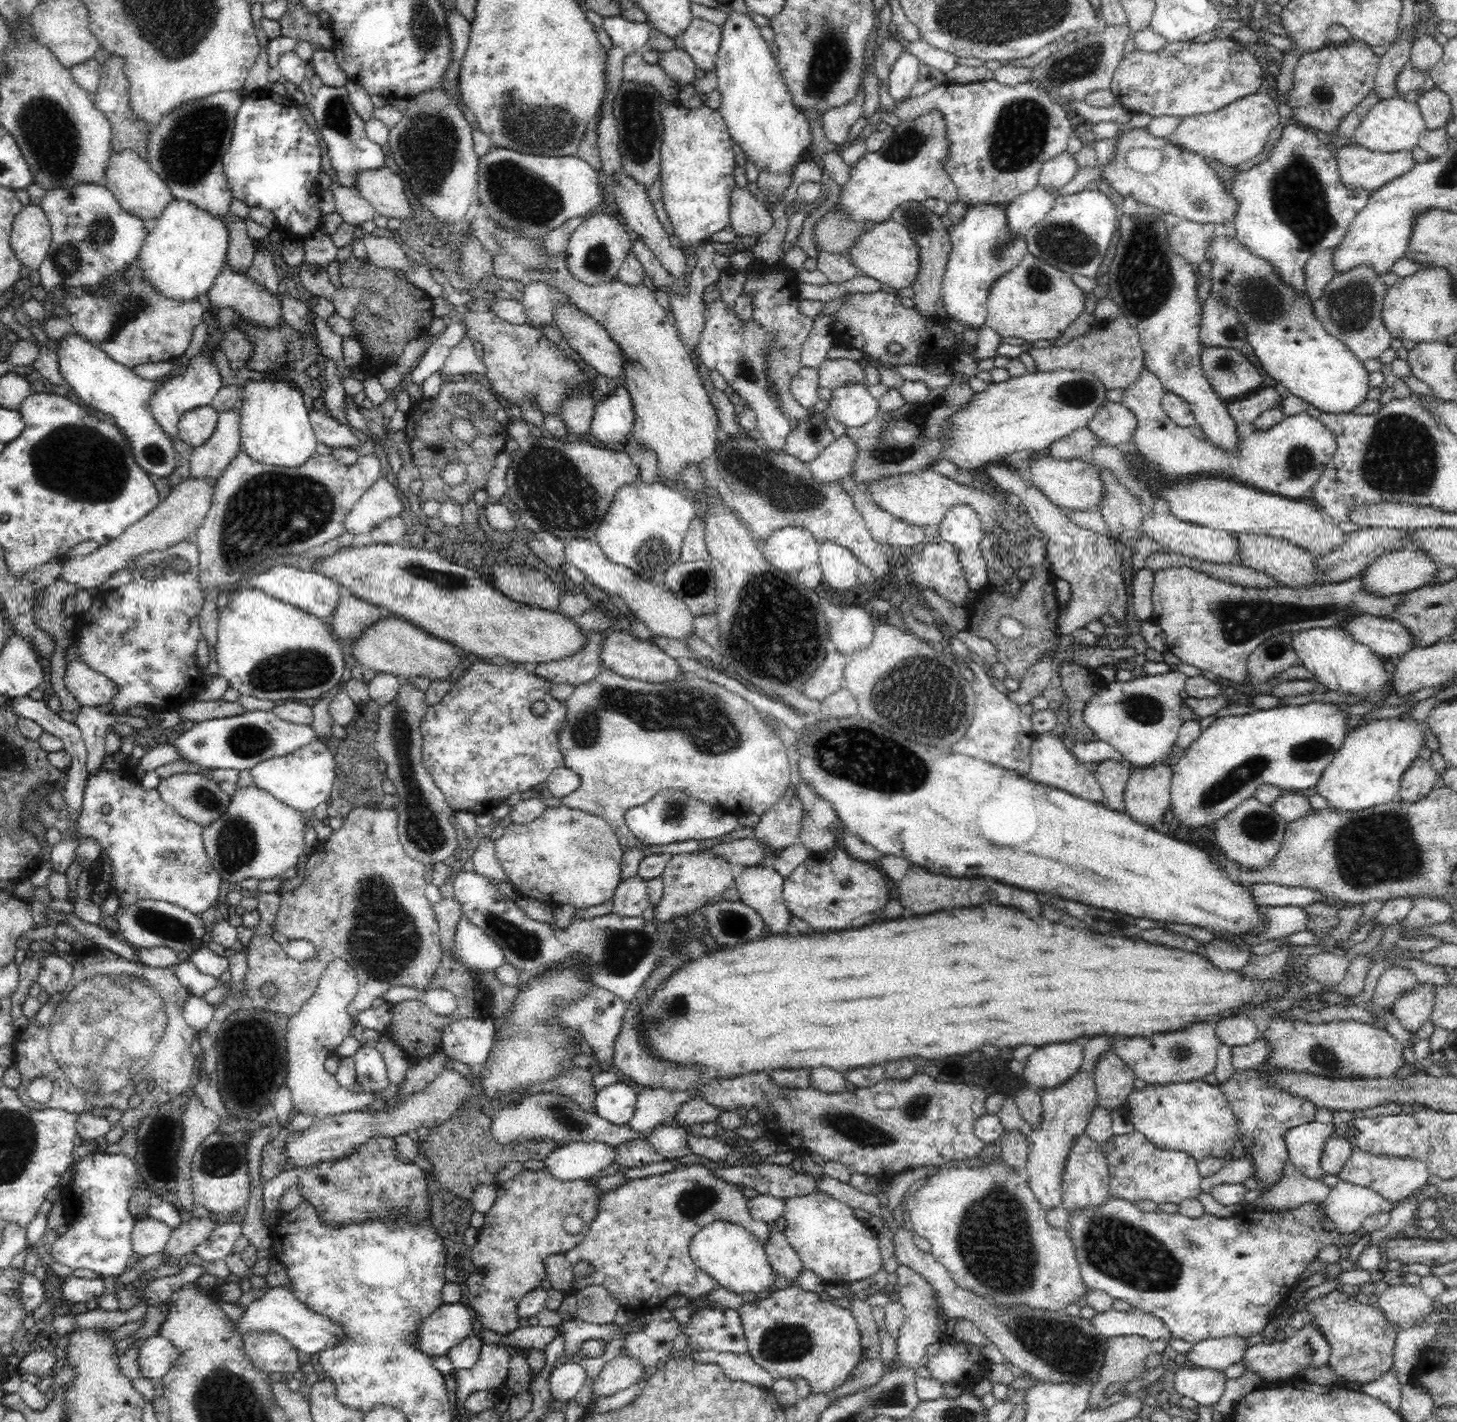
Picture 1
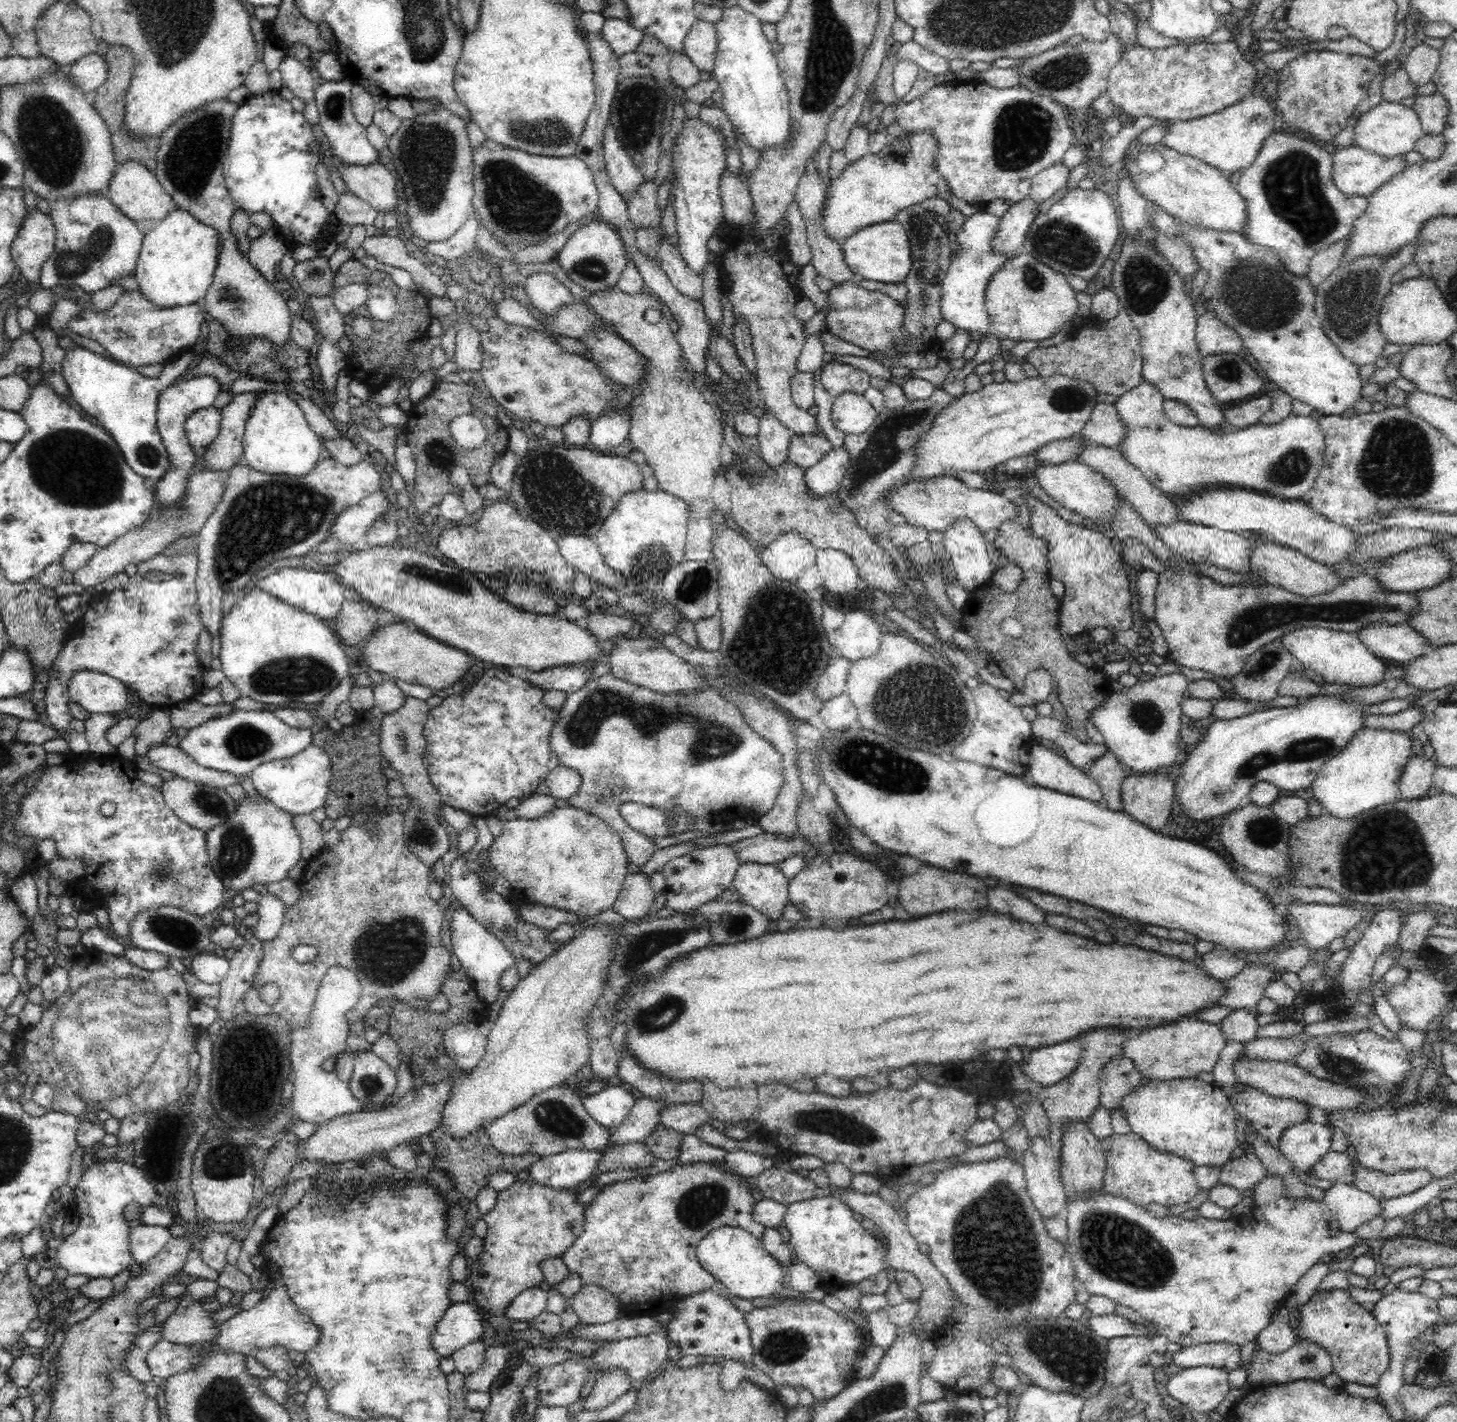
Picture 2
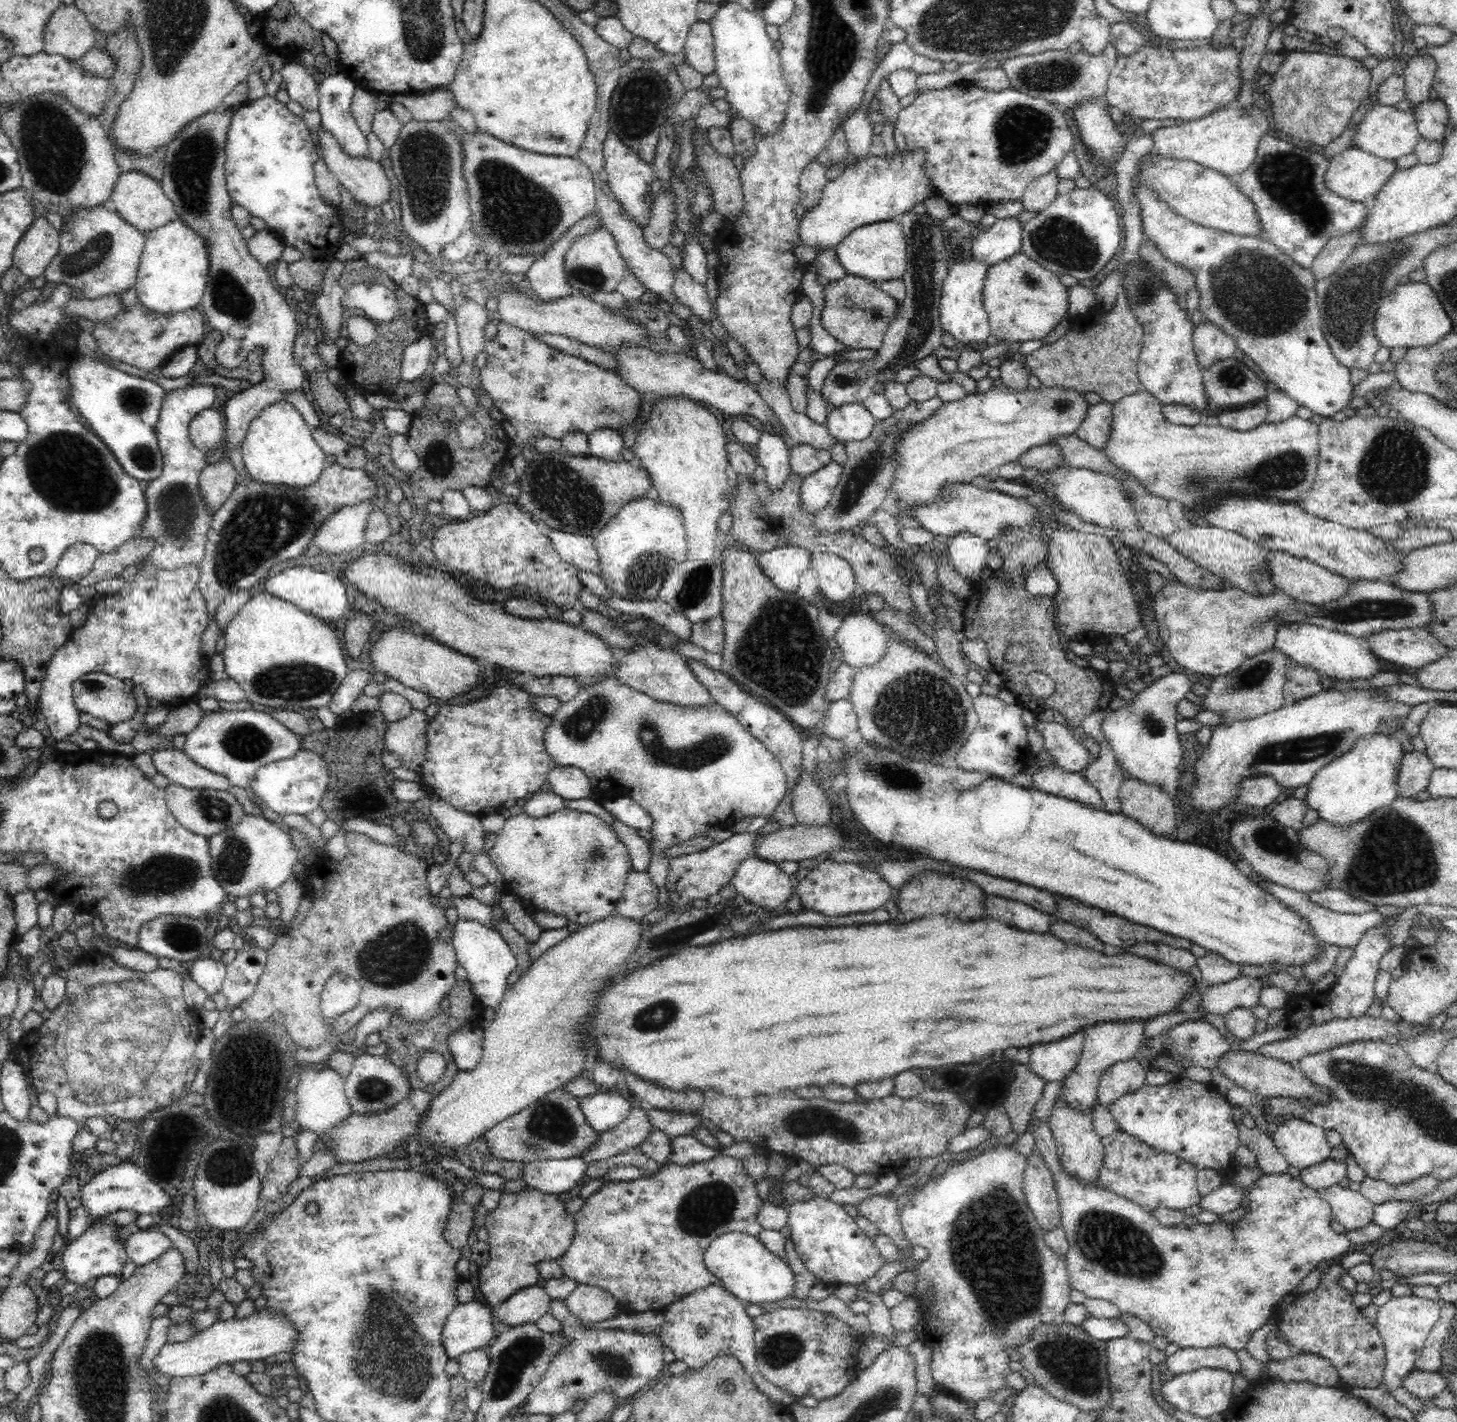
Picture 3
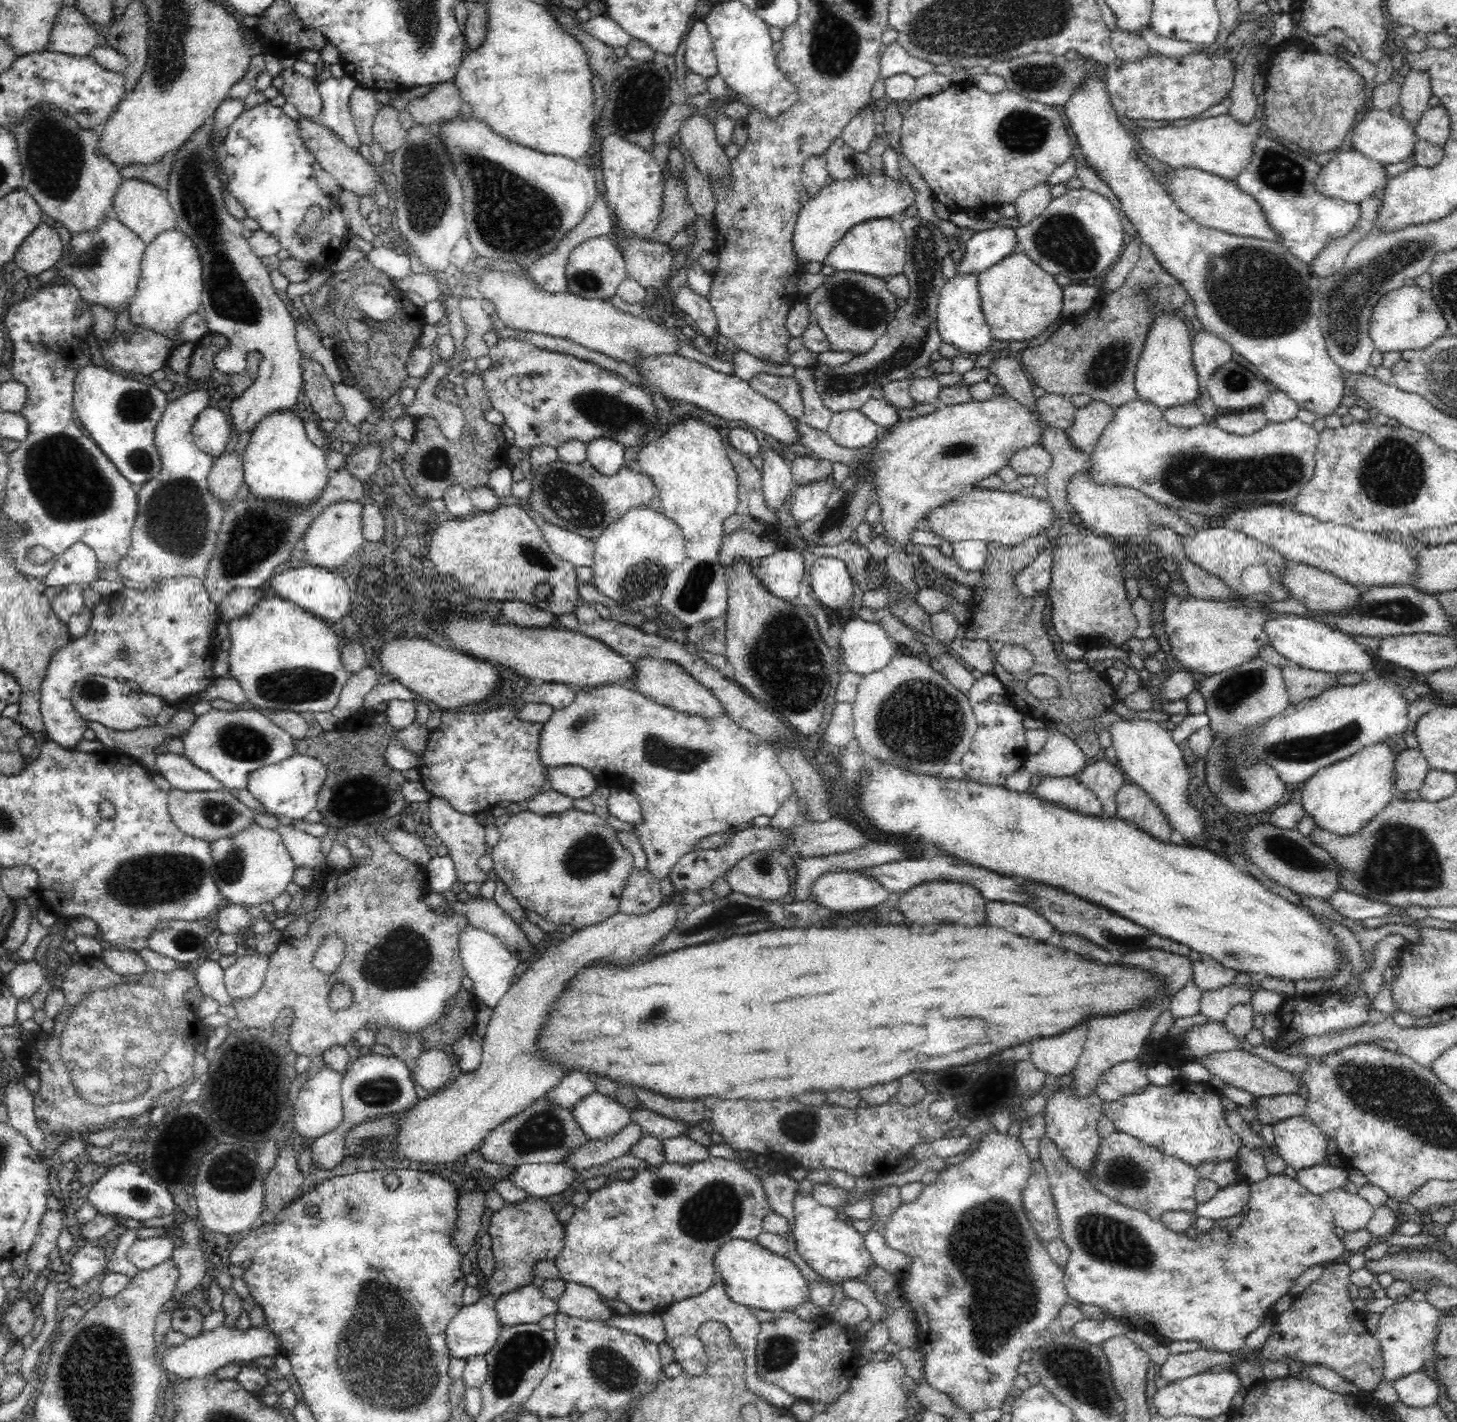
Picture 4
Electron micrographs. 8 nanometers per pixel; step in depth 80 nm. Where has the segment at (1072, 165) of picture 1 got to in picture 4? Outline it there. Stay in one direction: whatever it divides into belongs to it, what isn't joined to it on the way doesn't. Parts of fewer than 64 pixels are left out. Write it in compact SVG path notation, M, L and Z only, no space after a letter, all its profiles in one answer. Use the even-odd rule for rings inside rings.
M1038 184L1034 188L1024 191L1014 202L1016 214L1014 217L1020 225L1027 225L1030 221L1040 216L1048 206L1050 200L1050 186L1048 184Z

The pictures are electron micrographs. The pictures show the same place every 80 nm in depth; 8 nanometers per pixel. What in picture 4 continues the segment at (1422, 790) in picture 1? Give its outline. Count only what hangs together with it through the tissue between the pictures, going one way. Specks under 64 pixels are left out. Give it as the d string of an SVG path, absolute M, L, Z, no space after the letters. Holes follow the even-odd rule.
M1418 747L1406 748L1394 758L1395 787L1402 792L1416 790L1429 770L1428 762Z

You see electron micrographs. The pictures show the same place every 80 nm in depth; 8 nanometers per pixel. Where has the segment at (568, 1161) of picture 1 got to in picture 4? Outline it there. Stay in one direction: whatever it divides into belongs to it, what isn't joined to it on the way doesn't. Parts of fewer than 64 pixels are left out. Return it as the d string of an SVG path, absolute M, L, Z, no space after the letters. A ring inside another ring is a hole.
M560 1163L520 1165L514 1167L512 1174L508 1176L514 1186L534 1199L560 1194L569 1188L568 1184L574 1178L574 1169Z

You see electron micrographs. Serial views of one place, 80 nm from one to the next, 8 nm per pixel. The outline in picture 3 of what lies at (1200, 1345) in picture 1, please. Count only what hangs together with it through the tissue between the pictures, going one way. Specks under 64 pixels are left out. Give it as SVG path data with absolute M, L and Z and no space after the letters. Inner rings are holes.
M1226 1347L1178 1349L1176 1354L1167 1356L1165 1365L1173 1378L1200 1368L1215 1368L1232 1374L1238 1373L1240 1368L1236 1352Z

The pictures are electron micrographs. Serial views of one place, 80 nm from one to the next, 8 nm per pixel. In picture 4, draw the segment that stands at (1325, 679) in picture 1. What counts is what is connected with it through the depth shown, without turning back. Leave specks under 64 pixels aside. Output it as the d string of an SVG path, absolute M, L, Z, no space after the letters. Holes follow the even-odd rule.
M1276 612L1262 624L1268 644L1283 658L1296 663L1300 668L1333 675L1340 673L1363 673L1372 668L1373 655L1358 645L1352 635L1330 628L1327 624L1300 617L1293 613Z

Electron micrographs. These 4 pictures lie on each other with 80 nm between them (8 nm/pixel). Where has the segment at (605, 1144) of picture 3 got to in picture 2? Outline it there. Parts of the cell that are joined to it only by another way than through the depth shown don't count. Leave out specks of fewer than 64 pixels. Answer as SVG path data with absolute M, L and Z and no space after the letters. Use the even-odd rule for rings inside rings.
M646 1097L638 1099L620 1126L609 1130L609 1146L604 1152L612 1150L616 1146L646 1140L660 1125L658 1112L667 1105L664 1101L656 1101Z

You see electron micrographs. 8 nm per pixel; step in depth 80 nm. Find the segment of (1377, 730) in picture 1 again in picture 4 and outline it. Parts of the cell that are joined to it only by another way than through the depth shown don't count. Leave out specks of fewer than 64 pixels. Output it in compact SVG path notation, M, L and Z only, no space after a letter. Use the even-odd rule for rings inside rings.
M1384 741L1364 746L1355 755L1316 771L1304 783L1300 800L1304 814L1310 816L1316 828L1338 837L1355 835L1395 797L1399 790L1394 780L1395 755Z

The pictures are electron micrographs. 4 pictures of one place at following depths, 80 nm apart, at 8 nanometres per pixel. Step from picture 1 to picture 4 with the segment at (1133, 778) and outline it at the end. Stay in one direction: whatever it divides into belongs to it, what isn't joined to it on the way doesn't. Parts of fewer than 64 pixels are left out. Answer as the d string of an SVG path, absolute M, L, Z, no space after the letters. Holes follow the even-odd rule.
M1127 782L1116 793L1116 819L1124 820L1152 835L1154 839L1173 843L1175 838L1162 809L1149 798L1144 789Z

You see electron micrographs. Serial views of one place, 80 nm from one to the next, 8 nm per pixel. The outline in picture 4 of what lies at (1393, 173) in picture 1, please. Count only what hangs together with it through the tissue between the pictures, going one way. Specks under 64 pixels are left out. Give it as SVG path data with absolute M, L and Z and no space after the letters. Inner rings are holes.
M1347 146L1336 152L1334 158L1322 166L1313 186L1315 186L1316 193L1332 199L1342 199L1349 203L1358 204L1361 200L1385 189L1387 186L1385 167Z

